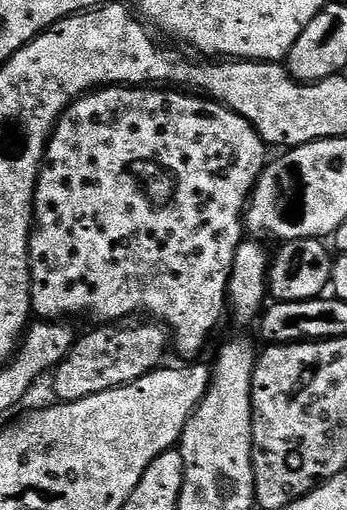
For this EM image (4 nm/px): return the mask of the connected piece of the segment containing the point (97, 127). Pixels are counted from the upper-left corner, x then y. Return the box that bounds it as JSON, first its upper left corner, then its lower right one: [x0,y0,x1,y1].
[29,86,267,358]

